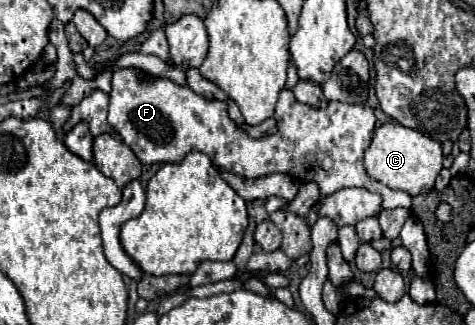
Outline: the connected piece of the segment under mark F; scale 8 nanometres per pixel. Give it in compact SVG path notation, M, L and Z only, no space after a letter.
M118 68L112 72L112 90L110 90L110 106L108 106L108 124L122 136L124 144L128 144L134 154L144 164L178 164L184 160L188 152L202 152L206 154L216 168L232 170L234 174L240 174L242 178L262 178L270 176L274 172L288 174L302 182L316 182L320 186L322 197L334 194L340 188L346 186L362 186L366 190L382 194L384 202L382 208L410 208L412 196L402 190L390 190L388 186L376 182L370 178L364 170L364 152L372 142L374 136L374 110L368 106L356 106L356 104L342 104L342 102L330 102L328 108L312 108L306 104L300 104L290 90L282 90L278 104L276 104L276 122L278 132L270 134L268 138L248 138L242 130L236 130L236 124L228 118L226 104L220 100L206 100L204 96L194 94L188 86L174 84L168 78L146 74L140 68Z

